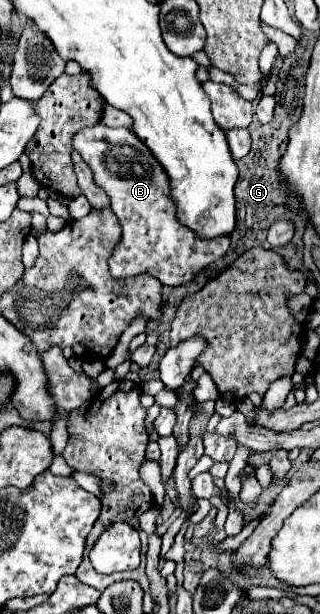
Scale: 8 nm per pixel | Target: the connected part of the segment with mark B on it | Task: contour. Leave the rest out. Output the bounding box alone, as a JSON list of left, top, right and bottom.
[74,123,230,287]

